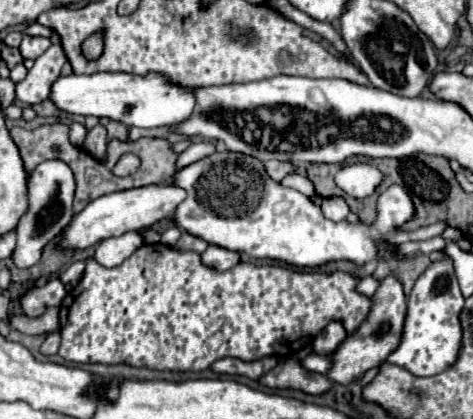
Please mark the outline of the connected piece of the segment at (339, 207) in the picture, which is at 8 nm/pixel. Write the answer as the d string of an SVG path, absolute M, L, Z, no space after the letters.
M328 197L322 201L322 213L330 221L344 221L350 213L350 207L342 197Z

